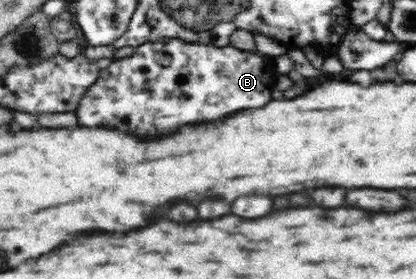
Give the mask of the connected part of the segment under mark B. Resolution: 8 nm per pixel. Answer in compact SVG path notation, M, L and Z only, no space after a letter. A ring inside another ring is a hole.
M165 38L164 40L148 39L136 47L135 53L129 57L113 58L111 64L100 70L97 82L85 94L77 112L81 126L101 126L113 124L113 128L123 128L129 132L137 132L139 136L155 136L169 130L177 130L185 124L219 120L221 114L229 114L241 108L259 108L271 100L271 88L275 84L277 72L273 70L273 58L265 60L259 54L239 50L232 45L224 48L188 42L182 38ZM169 56L171 62L167 66L159 64L157 58Z

